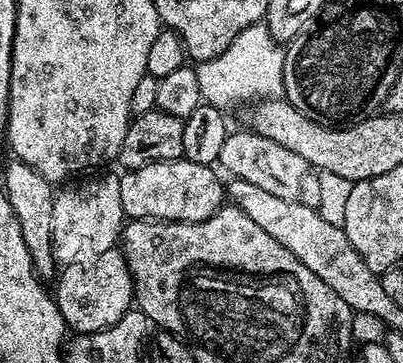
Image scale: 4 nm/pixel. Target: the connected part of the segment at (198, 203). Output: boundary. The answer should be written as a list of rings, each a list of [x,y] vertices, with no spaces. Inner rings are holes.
[[[187,158],[143,165],[120,176],[122,209],[129,219],[165,219],[169,223],[205,221],[221,210],[227,199],[223,179],[213,172],[212,166],[192,163]]]

